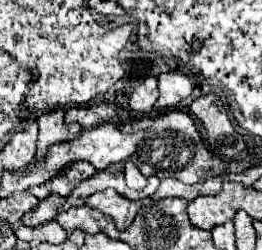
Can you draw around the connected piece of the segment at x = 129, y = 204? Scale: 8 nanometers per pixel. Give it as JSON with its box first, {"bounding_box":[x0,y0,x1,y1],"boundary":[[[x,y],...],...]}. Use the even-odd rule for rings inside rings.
{"bounding_box":[85,190,141,230],"boundary":[[[115,190],[97,192],[97,194],[89,196],[85,204],[95,208],[95,210],[101,210],[103,214],[109,214],[115,220],[117,230],[127,230],[129,224],[135,220],[137,212],[141,210],[141,202],[139,200],[133,202],[133,200],[125,198],[123,194],[119,194]]]}

